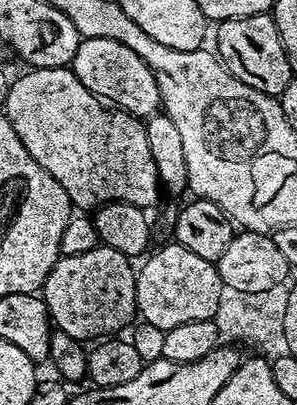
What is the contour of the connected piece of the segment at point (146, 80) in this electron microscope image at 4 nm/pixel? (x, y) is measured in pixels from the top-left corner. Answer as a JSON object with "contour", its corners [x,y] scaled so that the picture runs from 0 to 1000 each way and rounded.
{"contour":[[[380,94],[269,96],[259,133],[232,165],[286,222],[407,277],[492,291],[539,274],[529,193],[515,193],[515,173],[502,173],[502,163],[488,163],[488,153],[475,153],[475,143],[461,143],[434,114],[380,104]]]}

